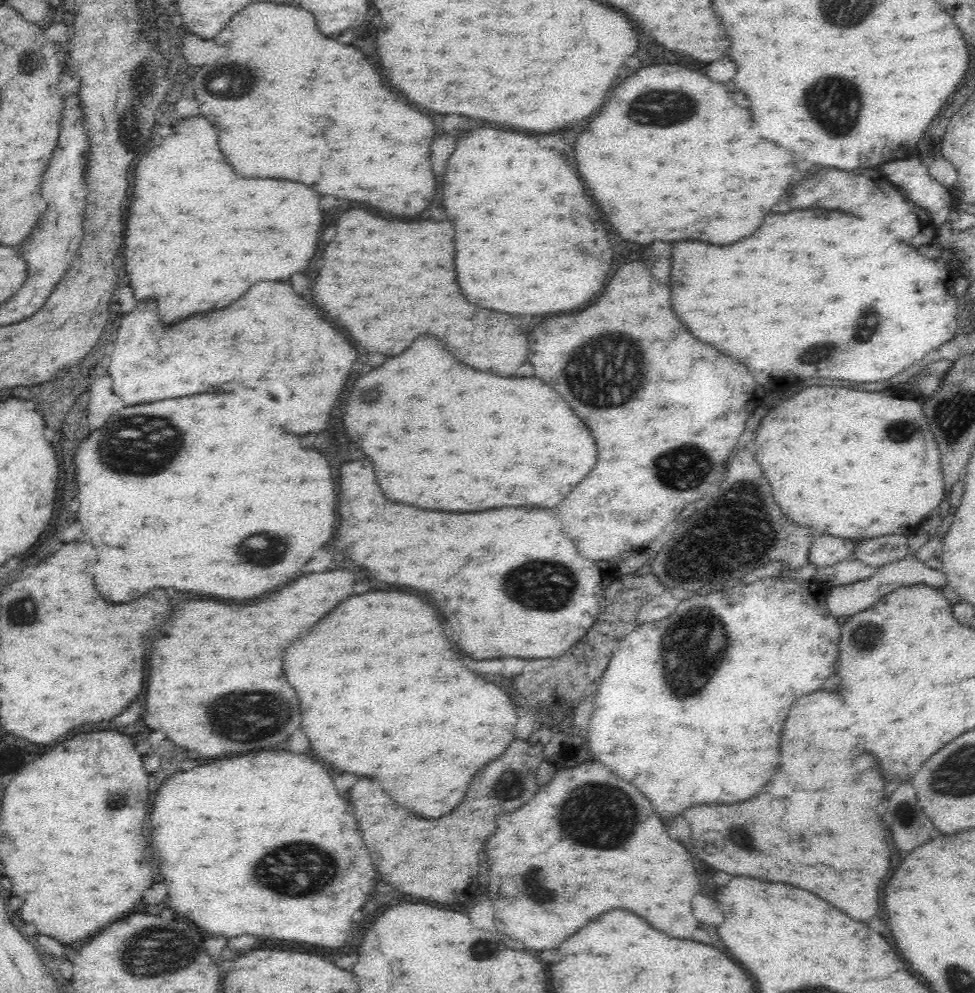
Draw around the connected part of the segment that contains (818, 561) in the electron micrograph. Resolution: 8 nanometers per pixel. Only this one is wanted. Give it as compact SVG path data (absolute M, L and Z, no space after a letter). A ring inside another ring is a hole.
M816 534L808 552L808 564L813 564L816 568L832 566L837 562L848 560L852 548L854 541Z

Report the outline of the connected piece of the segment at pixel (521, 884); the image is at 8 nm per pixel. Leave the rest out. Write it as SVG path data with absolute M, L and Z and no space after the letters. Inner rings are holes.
M594 760L594 762L581 762L580 766L574 766L572 768L560 768L556 769L556 774L553 774L552 782L542 786L538 790L538 794L528 802L524 804L522 808L514 810L512 814L500 814L496 816L496 832L494 836L488 838L486 842L486 856L488 856L488 868L490 868L490 898L494 902L494 908L496 908L496 918L494 918L494 926L496 930L502 930L510 936L514 936L516 940L520 940L526 948L532 948L532 950L550 950L550 948L558 948L566 936L572 936L574 932L578 932L582 926L588 924L588 920L594 920L596 916L600 916L602 912L608 912L612 908L626 908L626 910L632 910L634 914L638 914L640 918L644 918L648 924L652 924L656 930L672 936L672 938L686 938L690 940L692 938L692 932L698 928L698 922L696 918L692 916L692 910L690 910L690 904L692 904L692 898L698 894L698 876L696 876L696 870L694 870L694 864L690 860L690 854L684 846L676 844L662 820L656 816L652 804L628 782L616 778L612 772L608 772L601 762ZM504 882L514 882L514 888L524 888L522 894L528 894L526 888L536 888L536 896L540 898L508 898L508 900L500 900L498 896L498 890L496 888L502 888Z

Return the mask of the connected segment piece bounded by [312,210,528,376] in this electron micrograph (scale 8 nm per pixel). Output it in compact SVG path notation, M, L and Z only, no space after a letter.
M352 210L338 220L338 234L340 260L338 244L332 242L312 294L362 348L396 356L418 334L432 334L446 342L448 352L476 370L512 376L526 362L528 338L520 334L514 320L508 314L476 308L460 294L454 268L454 226L448 220L394 222L370 216L368 210Z

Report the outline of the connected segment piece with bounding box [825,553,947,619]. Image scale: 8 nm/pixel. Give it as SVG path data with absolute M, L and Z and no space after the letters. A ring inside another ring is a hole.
M908 553L902 560L881 566L870 578L853 582L852 584L827 587L826 606L832 616L848 618L857 612L866 610L874 606L883 596L890 594L893 590L903 586L915 584L927 584L932 588L940 589L947 584L946 575L940 568L930 568L925 563L920 562L914 553Z

